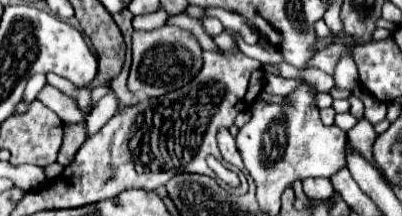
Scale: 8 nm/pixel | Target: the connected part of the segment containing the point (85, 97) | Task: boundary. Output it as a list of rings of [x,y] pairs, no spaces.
[[[49,74],[49,76],[47,76],[47,82],[49,82],[51,86],[55,86],[55,88],[59,88],[63,94],[67,94],[67,96],[69,96],[69,98],[71,98],[77,106],[79,106],[79,110],[85,114],[85,118],[89,116],[91,106],[93,106],[93,100],[91,100],[91,90],[71,86],[67,80],[63,80],[63,78],[55,76],[55,74]]]

